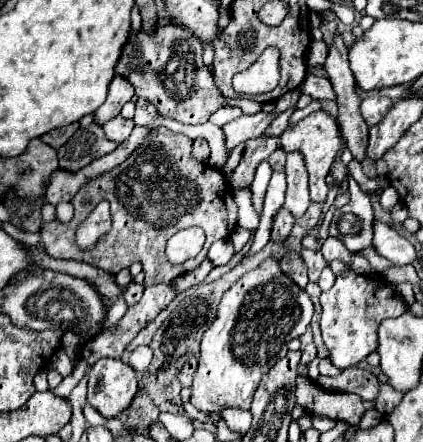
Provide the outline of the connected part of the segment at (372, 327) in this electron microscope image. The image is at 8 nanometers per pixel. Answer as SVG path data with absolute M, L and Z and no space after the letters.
M353 271L337 273L335 285L321 293L321 333L329 349L331 363L343 371L357 365L377 349L377 327L387 317L399 317L407 311L403 299L381 277L361 277Z

